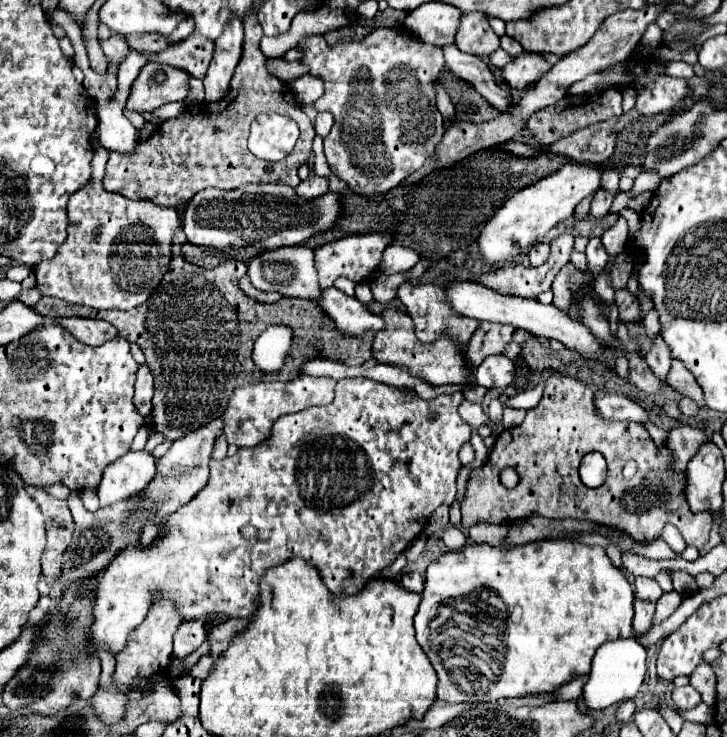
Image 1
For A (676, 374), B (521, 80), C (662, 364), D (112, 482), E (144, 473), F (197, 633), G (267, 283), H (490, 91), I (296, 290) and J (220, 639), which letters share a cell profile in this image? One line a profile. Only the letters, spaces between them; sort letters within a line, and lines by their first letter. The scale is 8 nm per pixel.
A
B
C
D E
F
G I
H
J

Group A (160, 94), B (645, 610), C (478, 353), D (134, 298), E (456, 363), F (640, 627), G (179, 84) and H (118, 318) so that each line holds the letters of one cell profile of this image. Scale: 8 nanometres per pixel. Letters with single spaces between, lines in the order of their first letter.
A G
B F
C
D
E
H

